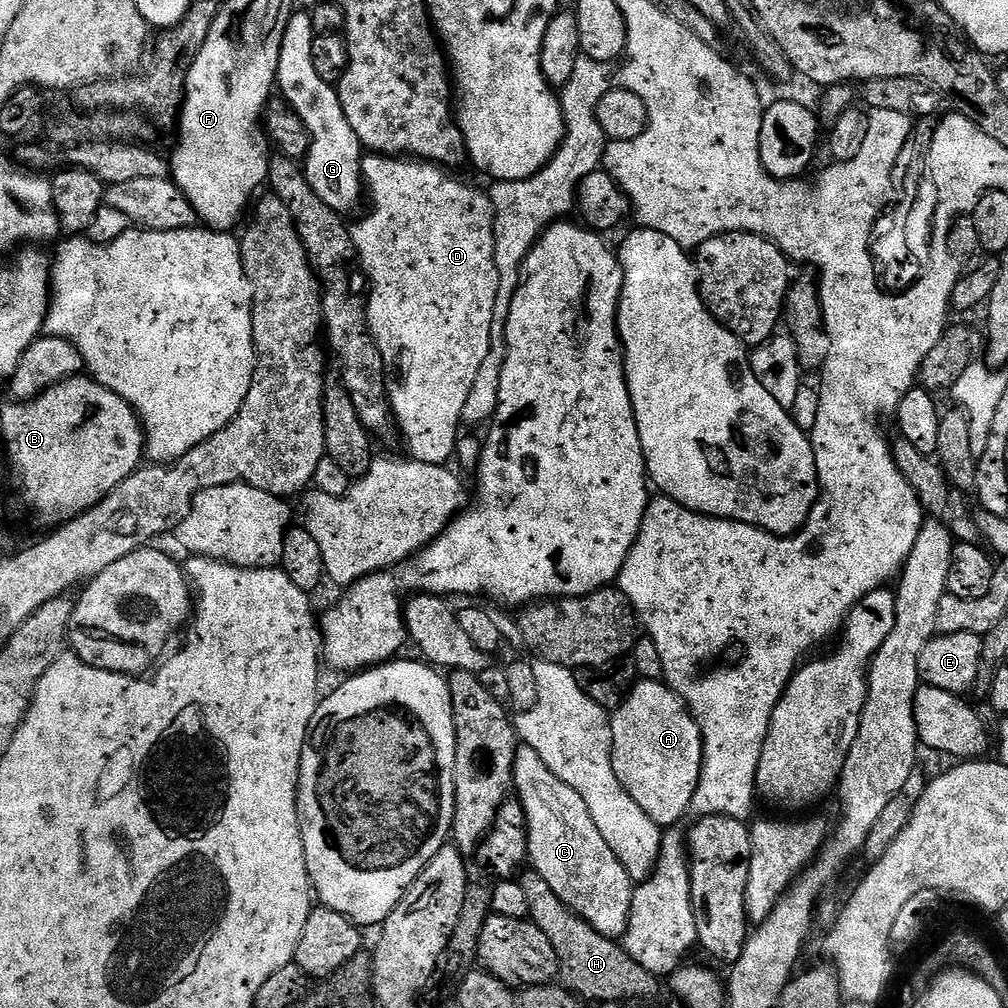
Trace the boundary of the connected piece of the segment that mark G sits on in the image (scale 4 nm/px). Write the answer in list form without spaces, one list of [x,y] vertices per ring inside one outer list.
[[[307,11],[292,13],[282,42],[276,82],[279,95],[299,114],[308,130],[308,137],[312,139],[308,158],[303,161],[302,167],[308,175],[310,186],[314,186],[314,194],[318,194],[318,198],[322,198],[330,210],[349,214],[366,192],[364,175],[360,172],[362,145],[350,122],[346,122],[346,110],[342,110],[339,91],[333,85],[322,82],[322,77],[314,71],[314,58],[310,58],[310,53],[316,35],[312,28],[312,17]]]

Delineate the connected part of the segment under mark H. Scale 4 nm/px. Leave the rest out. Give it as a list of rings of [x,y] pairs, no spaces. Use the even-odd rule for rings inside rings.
[[[525,871],[519,882],[526,894],[526,902],[530,904],[528,915],[532,924],[550,938],[550,946],[554,946],[554,954],[558,954],[560,963],[559,979],[573,996],[584,1002],[597,1000],[600,1004],[612,1004],[615,1000],[648,1000],[659,994],[661,981],[638,966],[623,943],[598,934],[594,926],[587,924],[576,912],[571,912],[554,890],[546,886],[542,874]]]

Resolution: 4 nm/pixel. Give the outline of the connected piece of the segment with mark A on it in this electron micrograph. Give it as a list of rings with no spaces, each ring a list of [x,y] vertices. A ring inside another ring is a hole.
[[[643,680],[633,684],[631,692],[611,713],[612,721],[612,765],[614,774],[618,774],[618,782],[654,818],[661,830],[677,827],[684,815],[689,815],[692,799],[700,781],[702,758],[704,757],[704,740],[700,736],[700,727],[692,717],[688,707],[684,705],[680,695],[673,692],[667,684],[660,680]]]

